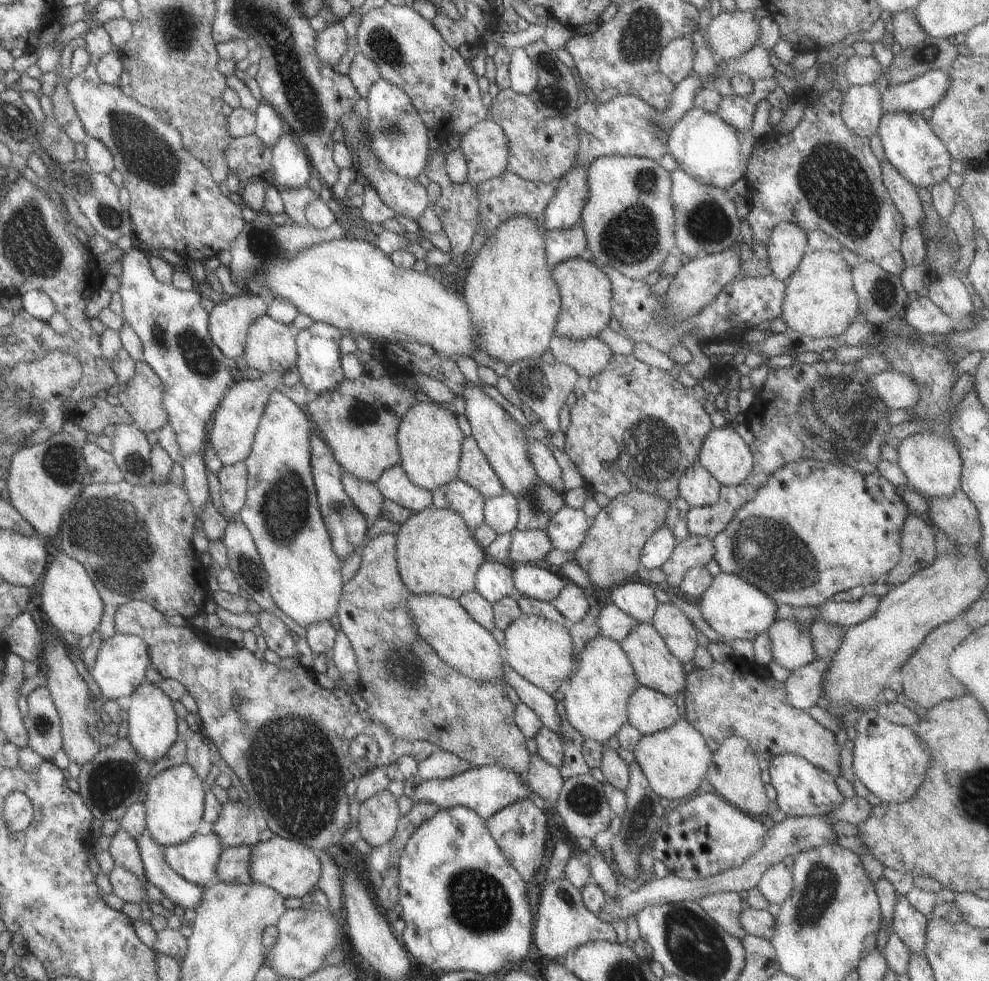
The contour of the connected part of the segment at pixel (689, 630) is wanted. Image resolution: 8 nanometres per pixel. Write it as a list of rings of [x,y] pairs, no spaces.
[[[672,603],[658,604],[651,618],[651,626],[663,640],[665,648],[681,663],[694,660],[697,630],[694,624]]]

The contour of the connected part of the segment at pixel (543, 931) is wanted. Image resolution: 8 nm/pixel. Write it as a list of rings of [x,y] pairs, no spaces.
[[[563,876],[555,878],[540,889],[539,904],[535,910],[535,919],[532,920],[532,938],[541,956],[549,958],[551,962],[561,962],[569,954],[569,950],[575,950],[588,941],[616,942],[617,936],[611,925],[585,909],[580,890],[573,888]]]

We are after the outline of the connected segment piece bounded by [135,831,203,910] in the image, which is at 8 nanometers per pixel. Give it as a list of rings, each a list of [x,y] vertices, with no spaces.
[[[142,831],[135,838],[137,850],[144,871],[144,878],[148,885],[159,888],[162,898],[171,902],[173,906],[195,910],[195,906],[203,898],[203,888],[186,882],[177,876],[165,862],[163,862],[163,846],[151,842],[147,832]]]

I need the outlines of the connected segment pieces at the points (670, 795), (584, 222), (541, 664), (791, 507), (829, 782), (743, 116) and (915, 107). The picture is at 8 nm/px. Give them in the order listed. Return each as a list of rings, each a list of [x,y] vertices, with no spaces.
[[[681,719],[664,730],[642,735],[631,752],[633,752],[634,762],[639,766],[655,795],[668,801],[677,800],[677,802],[698,791],[699,784],[704,780],[705,772],[713,757],[713,753],[705,746],[703,736]]]
[[[603,156],[587,170],[587,200],[578,223],[585,234],[586,253],[599,265],[611,266],[629,279],[645,279],[663,259],[675,252],[673,208],[669,199],[670,180],[657,161],[637,156]]]
[[[520,614],[503,630],[503,663],[525,682],[551,695],[565,687],[567,678],[573,674],[577,661],[573,658],[571,638],[565,626],[549,622],[534,615]]]
[[[807,458],[798,462],[791,462],[777,468],[763,486],[759,486],[759,490],[747,500],[743,502],[733,518],[727,522],[727,526],[723,528],[713,539],[713,561],[717,564],[717,571],[726,574],[735,574],[737,578],[745,580],[747,584],[755,586],[757,590],[761,590],[763,594],[767,594],[775,606],[778,608],[781,605],[789,605],[793,607],[805,607],[820,604],[825,600],[833,597],[837,592],[847,591],[857,586],[869,586],[877,582],[883,582],[885,574],[897,564],[900,556],[899,534],[901,526],[905,518],[908,516],[906,504],[903,502],[899,493],[896,491],[896,486],[888,482],[883,477],[880,477],[876,471],[870,474],[861,474],[853,468],[841,464],[841,462],[828,462]]]
[[[779,754],[773,757],[766,770],[769,773],[769,784],[777,794],[775,798],[777,808],[786,817],[825,815],[834,811],[844,801],[831,775],[795,754]]]
[[[736,95],[721,96],[721,101],[716,109],[716,114],[731,128],[745,132],[750,128],[757,100]]]
[[[934,69],[900,84],[891,84],[879,92],[881,114],[921,112],[935,106],[949,88],[949,76]]]

